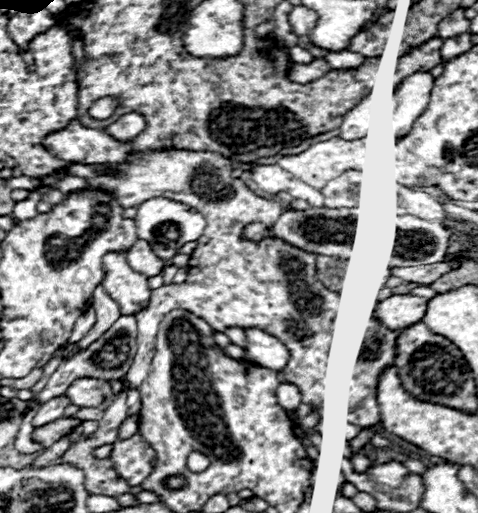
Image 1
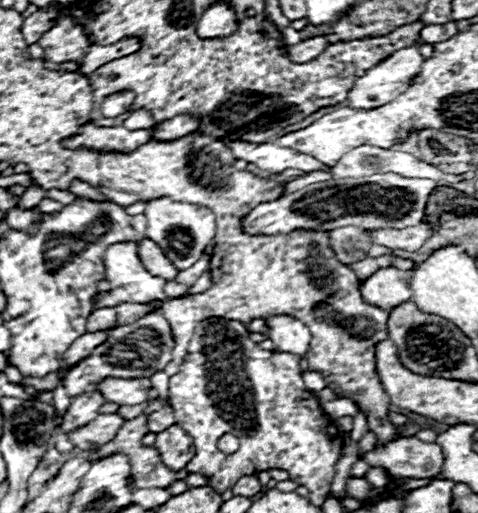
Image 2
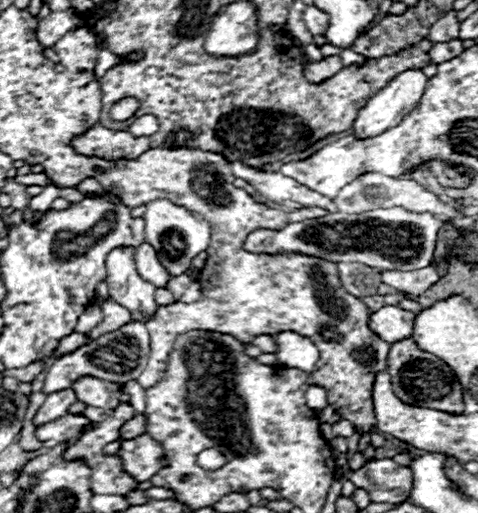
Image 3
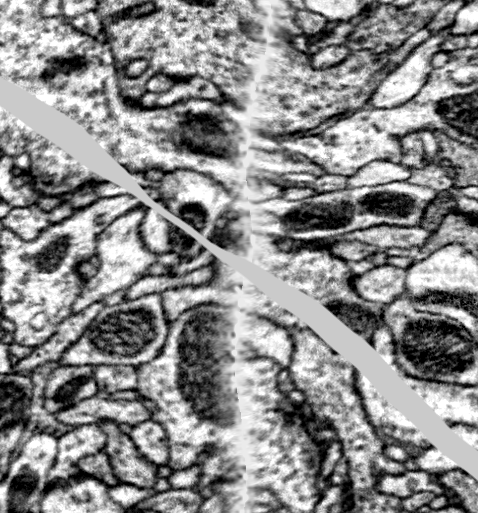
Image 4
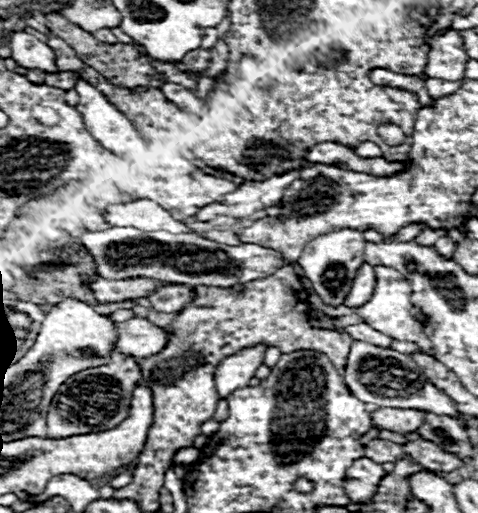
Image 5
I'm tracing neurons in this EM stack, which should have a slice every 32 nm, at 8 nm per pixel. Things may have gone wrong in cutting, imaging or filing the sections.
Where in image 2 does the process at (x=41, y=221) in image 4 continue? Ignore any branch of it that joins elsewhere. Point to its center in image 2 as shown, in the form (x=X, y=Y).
(x=27, y=220)

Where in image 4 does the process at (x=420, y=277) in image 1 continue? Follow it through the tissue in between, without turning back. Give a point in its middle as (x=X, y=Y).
(x=386, y=236)

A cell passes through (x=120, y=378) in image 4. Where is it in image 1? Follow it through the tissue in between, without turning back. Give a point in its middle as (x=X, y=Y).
(x=85, y=392)

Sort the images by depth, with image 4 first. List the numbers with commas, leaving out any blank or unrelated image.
4, 5, 2, 3, 1

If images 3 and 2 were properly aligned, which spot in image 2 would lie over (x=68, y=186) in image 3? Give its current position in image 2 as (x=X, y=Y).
(x=53, y=184)

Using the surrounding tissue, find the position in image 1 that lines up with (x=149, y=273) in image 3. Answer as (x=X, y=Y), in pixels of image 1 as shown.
(x=141, y=264)

